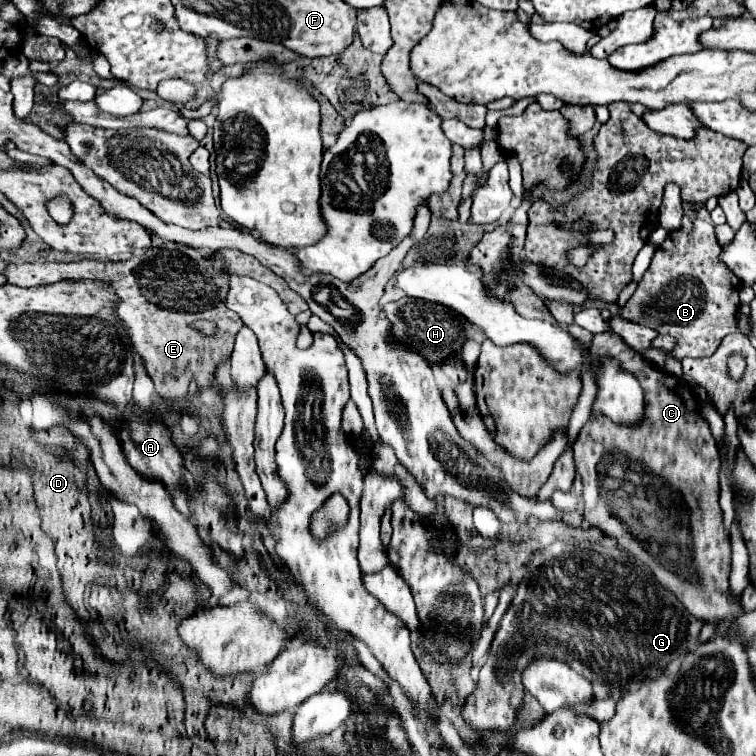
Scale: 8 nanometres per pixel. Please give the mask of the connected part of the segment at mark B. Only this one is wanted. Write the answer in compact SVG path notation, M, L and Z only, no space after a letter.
M693 217L693 229L689 233L685 231L671 231L663 245L655 251L655 257L645 271L643 279L639 281L637 291L631 295L631 299L621 307L623 319L633 319L637 323L649 325L659 335L671 335L677 345L671 351L671 357L677 361L685 357L709 357L713 351L717 351L721 339L733 331L737 331L737 311L739 311L739 291L743 283L725 267L725 263L719 261L721 245L715 239L713 223L707 223L699 217Z

